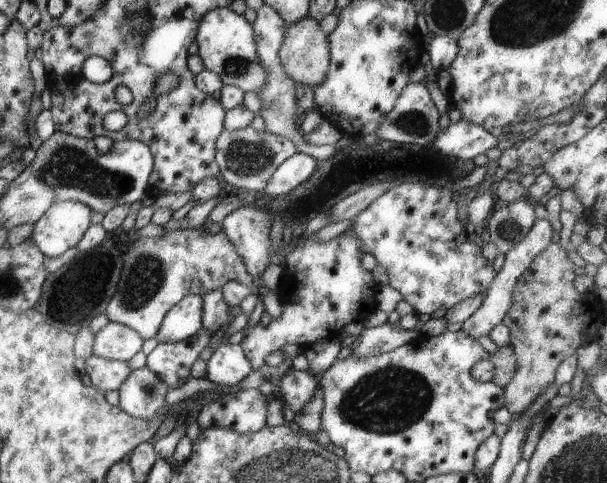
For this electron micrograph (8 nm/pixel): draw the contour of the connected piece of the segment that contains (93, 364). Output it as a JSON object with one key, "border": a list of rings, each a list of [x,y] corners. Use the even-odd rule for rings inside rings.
{"border":[[[94,353],[86,360],[85,370],[90,376],[92,386],[103,392],[119,390],[132,373],[128,362],[110,360]]]}

